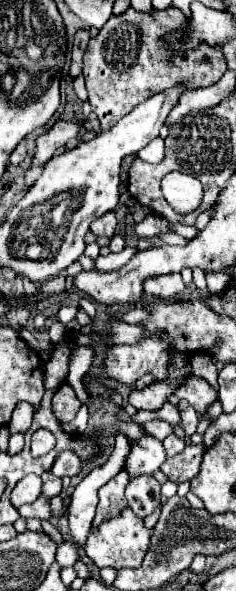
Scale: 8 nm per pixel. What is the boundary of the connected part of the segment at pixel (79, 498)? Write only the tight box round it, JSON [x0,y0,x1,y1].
[68,433,128,547]

